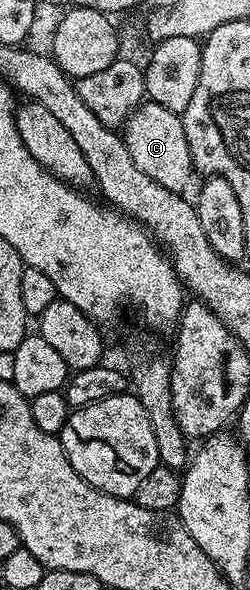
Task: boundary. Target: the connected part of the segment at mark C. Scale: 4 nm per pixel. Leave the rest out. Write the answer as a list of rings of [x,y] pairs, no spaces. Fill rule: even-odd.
[[[145,102],[132,111],[132,116],[123,126],[122,135],[126,150],[130,150],[130,158],[134,158],[134,166],[138,166],[142,174],[150,174],[158,186],[166,186],[166,190],[171,192],[185,191],[184,187],[194,177],[194,169],[184,121],[177,113],[166,110],[166,106]]]

